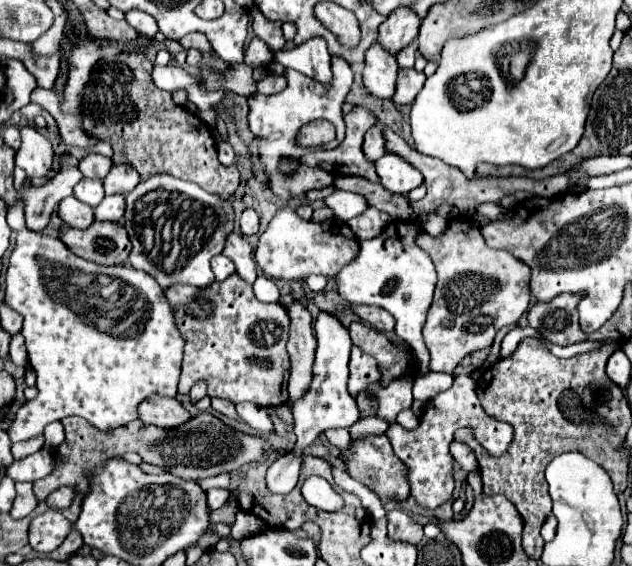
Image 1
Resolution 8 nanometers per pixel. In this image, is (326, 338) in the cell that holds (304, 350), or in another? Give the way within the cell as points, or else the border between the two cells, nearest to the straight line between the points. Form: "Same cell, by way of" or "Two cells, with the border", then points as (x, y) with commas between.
Two cells, with the border (287, 401), (300, 399), (300, 396), (307, 392), (308, 382), (312, 379), (312, 364), (315, 360), (317, 348), (317, 338), (314, 334), (313, 325)

